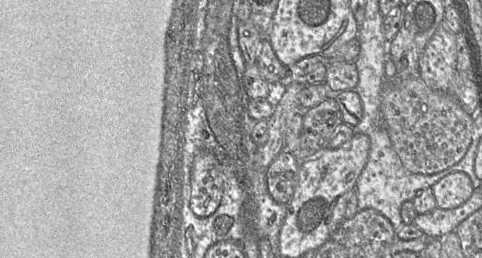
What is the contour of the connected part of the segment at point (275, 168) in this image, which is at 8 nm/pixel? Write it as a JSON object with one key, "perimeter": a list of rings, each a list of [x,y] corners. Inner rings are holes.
{"perimeter":[[[282,151],[266,170],[268,192],[279,204],[288,204],[299,180],[300,164],[291,152]]]}

